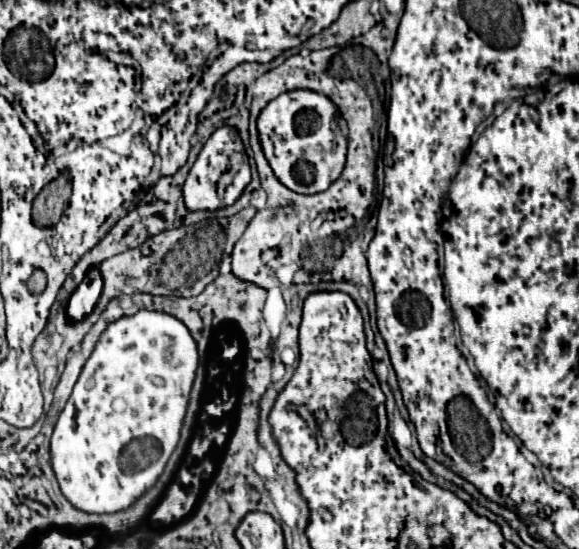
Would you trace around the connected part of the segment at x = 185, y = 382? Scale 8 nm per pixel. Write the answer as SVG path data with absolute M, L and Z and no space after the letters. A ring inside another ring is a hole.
M143 308L131 316L121 316L105 328L87 358L51 436L53 472L61 492L77 510L113 514L133 506L155 486L179 442L197 362L197 342L189 328L167 312Z

